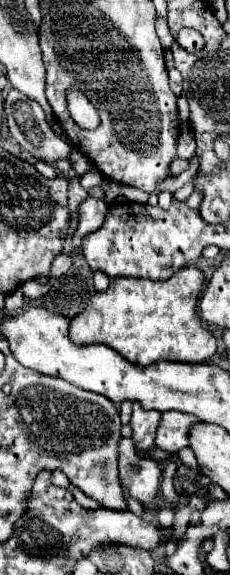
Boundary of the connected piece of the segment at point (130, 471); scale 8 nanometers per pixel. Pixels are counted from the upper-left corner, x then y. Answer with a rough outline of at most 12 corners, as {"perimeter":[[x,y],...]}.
{"perimeter":[[120,441],[120,485],[140,503],[160,489],[162,469]]}

